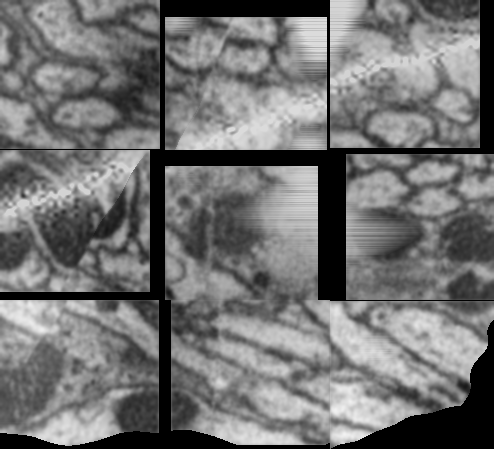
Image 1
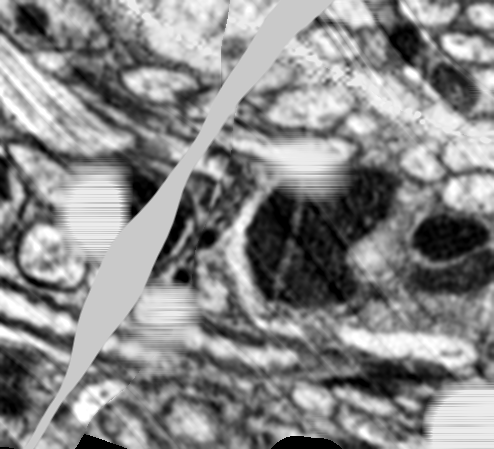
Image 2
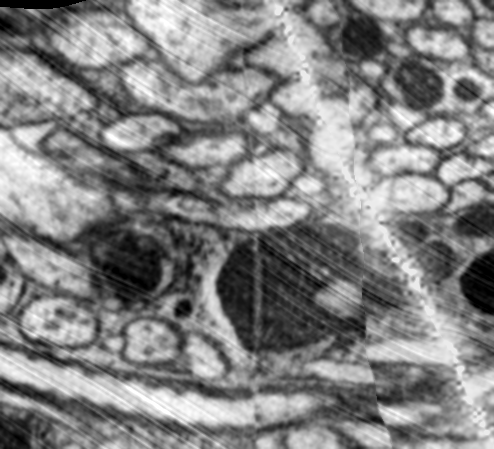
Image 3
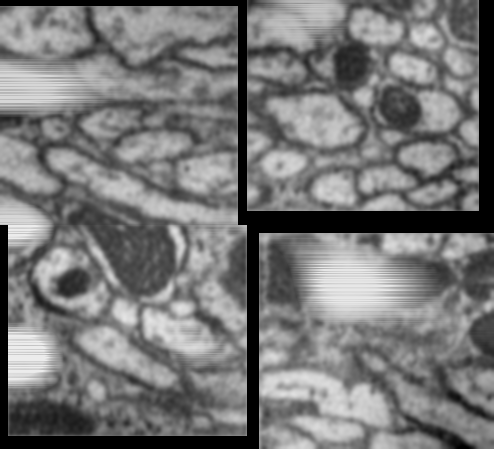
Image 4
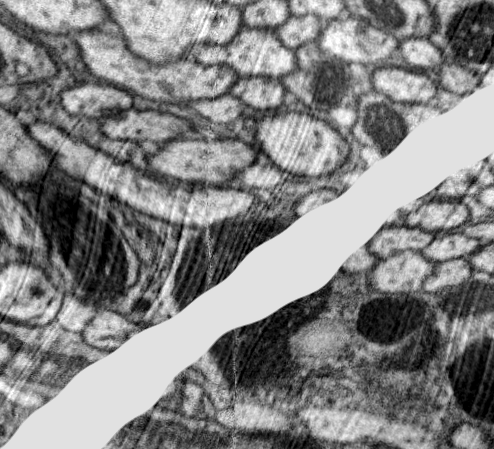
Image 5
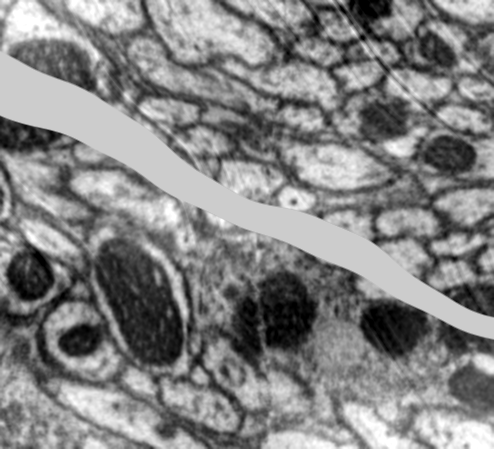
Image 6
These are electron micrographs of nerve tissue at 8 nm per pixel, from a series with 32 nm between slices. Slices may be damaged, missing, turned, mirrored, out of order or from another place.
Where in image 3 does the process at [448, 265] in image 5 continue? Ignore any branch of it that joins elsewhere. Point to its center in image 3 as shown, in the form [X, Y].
[469, 194]

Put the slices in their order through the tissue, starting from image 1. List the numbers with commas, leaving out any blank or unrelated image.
1, 6, 4, 5, 2, 3

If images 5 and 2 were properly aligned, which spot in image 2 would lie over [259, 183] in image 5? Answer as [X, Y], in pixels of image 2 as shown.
[356, 130]

